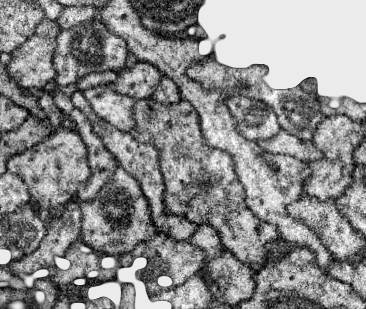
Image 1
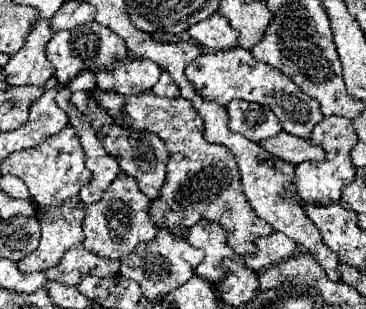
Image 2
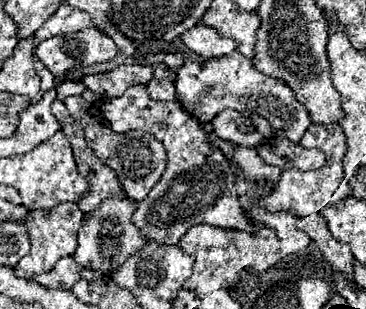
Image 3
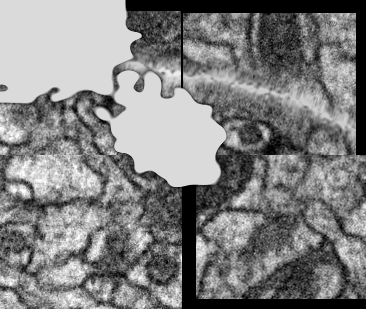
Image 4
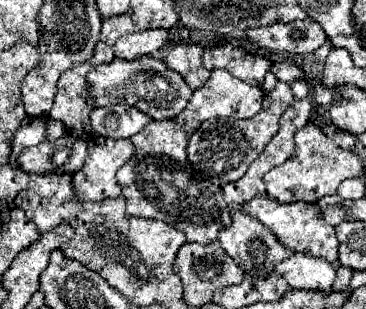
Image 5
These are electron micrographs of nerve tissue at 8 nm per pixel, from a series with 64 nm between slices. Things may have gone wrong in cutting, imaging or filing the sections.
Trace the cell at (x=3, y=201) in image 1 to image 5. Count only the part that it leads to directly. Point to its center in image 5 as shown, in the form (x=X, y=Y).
(x=354, y=189)

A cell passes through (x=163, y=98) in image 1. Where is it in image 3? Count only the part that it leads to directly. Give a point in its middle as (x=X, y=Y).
(x=162, y=89)

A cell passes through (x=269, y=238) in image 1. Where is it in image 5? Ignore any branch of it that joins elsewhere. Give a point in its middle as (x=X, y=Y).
(x=157, y=182)

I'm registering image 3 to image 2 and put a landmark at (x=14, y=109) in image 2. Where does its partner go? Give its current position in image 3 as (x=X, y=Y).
(x=7, y=115)

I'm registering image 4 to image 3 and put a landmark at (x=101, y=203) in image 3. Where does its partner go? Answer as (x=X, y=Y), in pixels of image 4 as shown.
(x=112, y=199)

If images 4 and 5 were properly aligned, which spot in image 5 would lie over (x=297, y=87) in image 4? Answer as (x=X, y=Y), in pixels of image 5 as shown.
(x=51, y=73)

